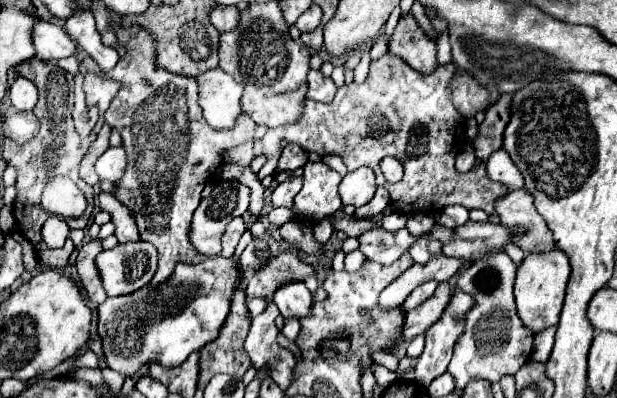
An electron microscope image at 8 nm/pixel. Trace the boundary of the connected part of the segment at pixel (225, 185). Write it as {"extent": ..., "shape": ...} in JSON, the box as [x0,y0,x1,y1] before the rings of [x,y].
{"extent":[191,180,249,256],"shape":[[[219,180],[213,190],[211,196],[203,198],[199,204],[199,210],[195,210],[193,216],[193,228],[191,228],[191,242],[195,244],[195,248],[199,248],[201,254],[205,256],[217,256],[221,252],[221,234],[225,230],[225,224],[231,222],[235,216],[243,216],[249,208],[249,188],[243,186],[237,180]]]}

